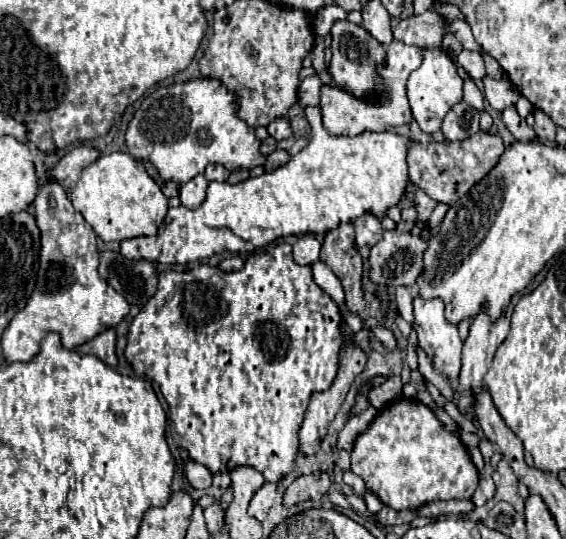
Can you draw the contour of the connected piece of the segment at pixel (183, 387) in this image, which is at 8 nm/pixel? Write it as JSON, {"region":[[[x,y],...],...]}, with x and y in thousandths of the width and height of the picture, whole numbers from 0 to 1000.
{"region":[[[496,451],[496,455],[489,455],[475,473],[472,473],[472,466],[458,466],[458,469],[440,473],[436,484],[433,484],[433,495],[429,495],[426,503],[390,503],[387,495],[352,492],[352,495],[345,495],[345,499],[337,499],[337,503],[323,503],[323,506],[313,506],[313,503],[292,503],[292,506],[284,506],[284,510],[281,510],[281,536],[277,536],[270,558],[263,558],[263,566],[256,566],[256,570],[249,573],[249,581],[235,592],[235,599],[231,599],[231,607],[228,607],[228,618],[224,618],[224,644],[221,644],[221,666],[224,666],[224,673],[235,681],[235,688],[239,688],[242,699],[253,692],[260,703],[281,711],[281,722],[284,722],[292,744],[299,748],[299,777],[306,781],[306,792],[309,792],[309,800],[313,801],[313,822],[334,837],[334,848],[337,848],[341,855],[362,863],[373,878],[387,878],[387,874],[398,874],[398,870],[408,874],[408,870],[415,870],[419,863],[440,863],[440,866],[454,870],[454,874],[468,885],[468,892],[493,892],[496,885],[504,885],[504,881],[518,870],[518,852],[521,852],[521,844],[525,844],[525,837],[528,837],[525,803],[528,803],[528,792],[532,792],[532,785],[535,785],[535,770],[539,770],[539,759],[542,759],[542,748],[546,748],[549,729],[553,729],[553,725],[574,725],[574,722],[588,711],[588,703],[592,703],[592,696],[595,696],[595,677],[599,677],[595,655],[599,655],[602,636],[606,636],[606,622],[602,622],[602,584],[599,584],[595,562],[592,562],[564,529],[557,529],[557,521],[553,521],[553,514],[549,514],[549,495],[546,495],[546,492],[525,492],[525,488],[518,484],[518,477],[514,477],[514,455]]]}

